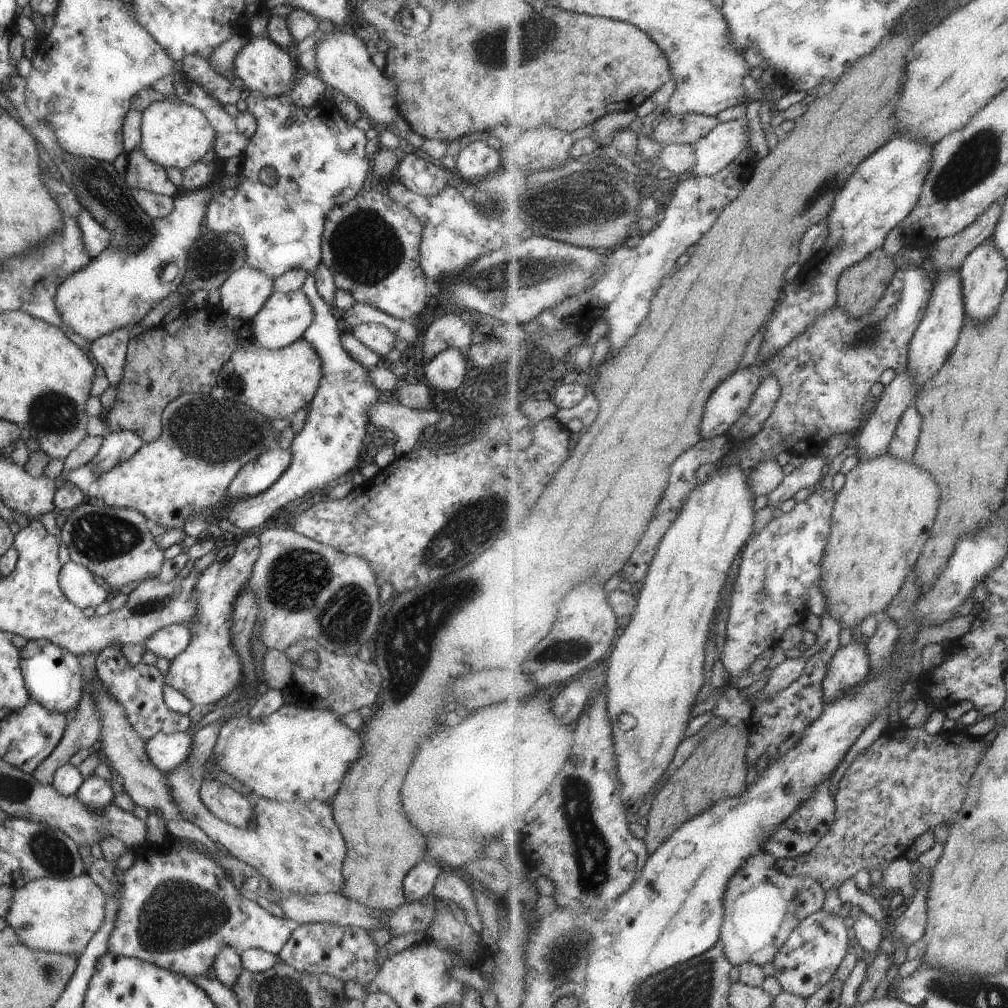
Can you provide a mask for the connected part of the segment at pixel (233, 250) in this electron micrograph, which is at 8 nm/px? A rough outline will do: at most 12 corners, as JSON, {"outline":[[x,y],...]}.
{"outline":[[203,231],[177,290],[213,290],[244,264],[235,233]]}

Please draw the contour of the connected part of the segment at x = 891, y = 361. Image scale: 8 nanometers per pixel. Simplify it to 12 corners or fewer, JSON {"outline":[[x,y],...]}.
{"outline":[[898,269],[856,319],[836,306],[770,358],[781,384],[743,470],[815,457],[859,428],[881,374],[908,368],[930,306]]}

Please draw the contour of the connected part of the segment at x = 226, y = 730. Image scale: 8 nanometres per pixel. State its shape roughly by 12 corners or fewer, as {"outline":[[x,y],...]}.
{"outline":[[281,705],[219,727],[211,758],[257,798],[329,802],[359,730]]}

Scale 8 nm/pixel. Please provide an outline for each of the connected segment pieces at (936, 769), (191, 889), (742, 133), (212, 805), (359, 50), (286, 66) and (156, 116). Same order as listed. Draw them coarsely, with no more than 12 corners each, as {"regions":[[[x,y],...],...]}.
{"regions":[[[888,728],[838,782],[791,877],[838,891],[929,830],[945,844],[989,746]],[[191,841],[114,867],[109,954],[188,979],[298,925]],[[746,117],[695,143],[695,177],[725,170],[749,145]],[[203,779],[201,802],[237,828],[254,819],[253,806],[228,785]],[[333,28],[315,74],[393,128],[395,83],[354,34]],[[249,37],[233,72],[249,93],[278,97],[300,74],[294,55]],[[169,100],[141,113],[137,146],[182,171],[214,144],[204,112]]]}

